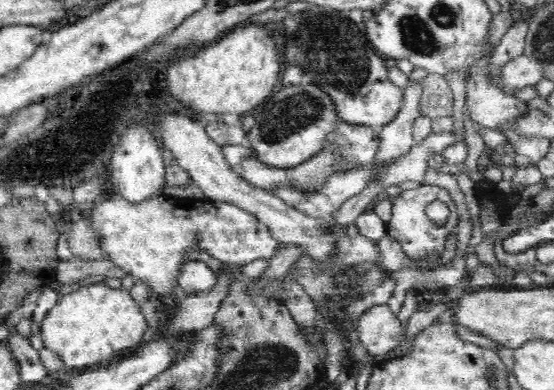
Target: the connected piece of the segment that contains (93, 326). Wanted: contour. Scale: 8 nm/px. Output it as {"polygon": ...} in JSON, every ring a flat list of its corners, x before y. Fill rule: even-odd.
{"polygon":[[93,280,79,284,71,293,58,299,58,302,46,313,42,321,41,337,44,347,57,353,66,368,91,367,91,365,98,365,101,361,110,360,123,349,140,346,141,339,147,331,145,319,147,319,147,315,143,314,141,306,133,299,131,292,123,289,117,282]]}

